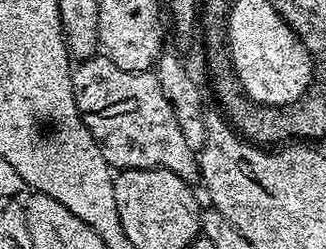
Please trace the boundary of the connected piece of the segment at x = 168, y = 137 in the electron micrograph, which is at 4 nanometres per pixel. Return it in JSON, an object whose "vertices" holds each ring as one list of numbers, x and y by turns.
{"vertices":[[97,53,92,58,80,60,72,72,75,105,83,125,87,125,91,137,95,137,110,167,118,172,164,169,186,181,198,178,198,156,189,148,190,140,183,133,161,82,152,70,119,69,115,61]]}

